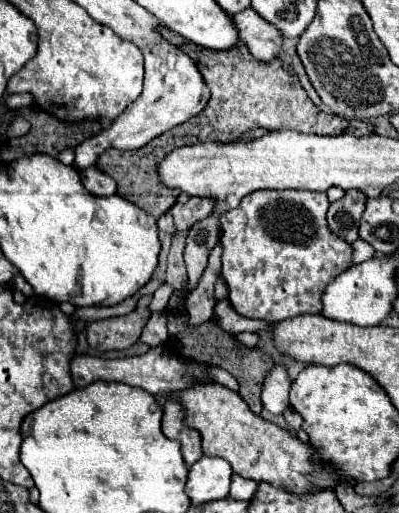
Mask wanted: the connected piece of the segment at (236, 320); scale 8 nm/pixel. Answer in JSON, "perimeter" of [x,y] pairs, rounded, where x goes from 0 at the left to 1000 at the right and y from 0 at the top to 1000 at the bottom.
{"perimeter":[[[556,585],[541,596],[541,628],[551,628],[546,635],[556,643],[576,643],[581,651],[602,651],[602,647],[617,647],[617,643],[647,647],[647,643],[672,643],[677,639],[677,628],[667,628],[667,624],[622,624],[612,616],[591,612],[571,585]]]}

